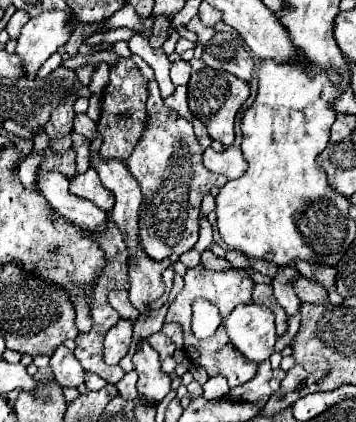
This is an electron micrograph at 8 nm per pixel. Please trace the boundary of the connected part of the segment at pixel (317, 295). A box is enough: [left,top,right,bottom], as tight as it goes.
[292,278,326,302]

